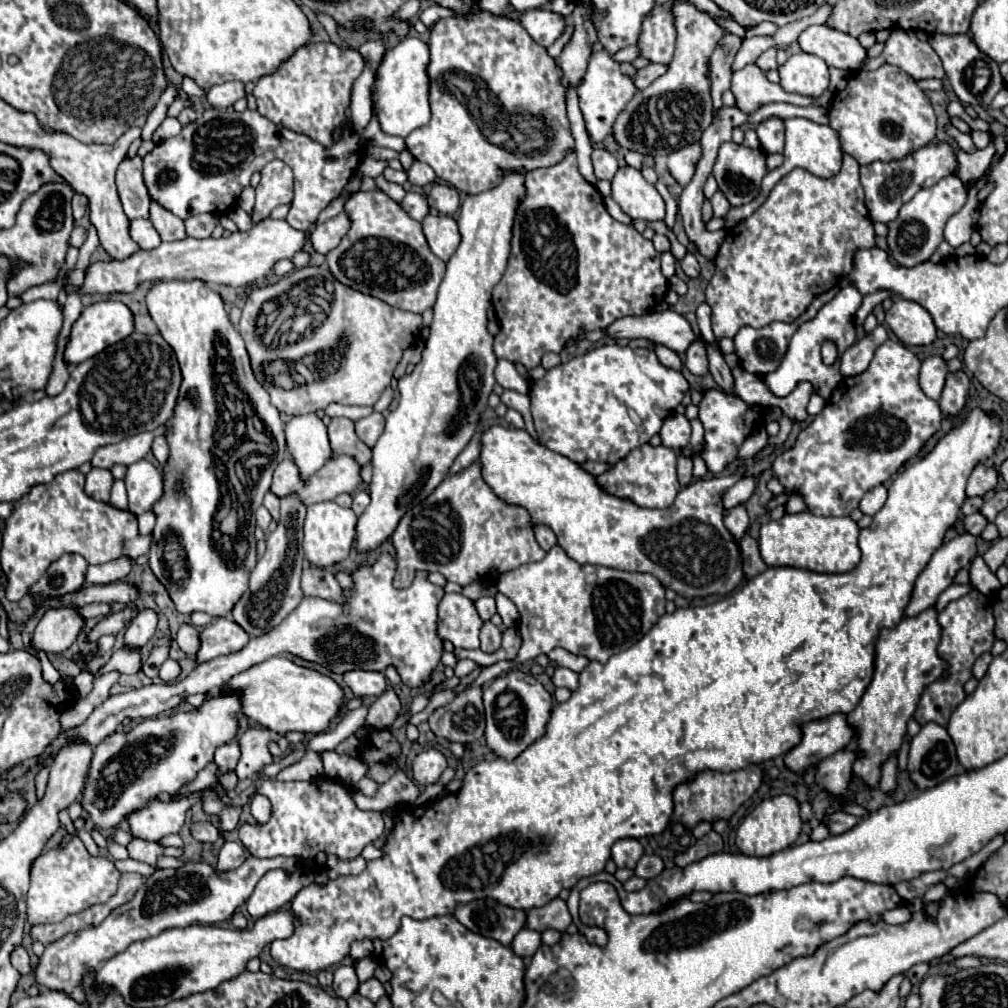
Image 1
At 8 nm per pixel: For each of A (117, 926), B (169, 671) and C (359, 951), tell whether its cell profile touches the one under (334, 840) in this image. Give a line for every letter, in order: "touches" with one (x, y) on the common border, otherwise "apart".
A: touches (274, 857)
B: apart
C: apart

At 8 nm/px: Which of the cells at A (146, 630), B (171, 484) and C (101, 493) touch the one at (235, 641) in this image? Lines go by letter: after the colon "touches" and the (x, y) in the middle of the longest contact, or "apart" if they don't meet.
A: apart
B: touches (221, 616)
C: apart

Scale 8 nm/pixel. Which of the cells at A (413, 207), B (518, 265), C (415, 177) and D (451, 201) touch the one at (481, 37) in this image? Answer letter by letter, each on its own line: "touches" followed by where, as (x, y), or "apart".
A: apart
B: touches (552, 165)
C: touches (429, 167)
D: touches (450, 185)

